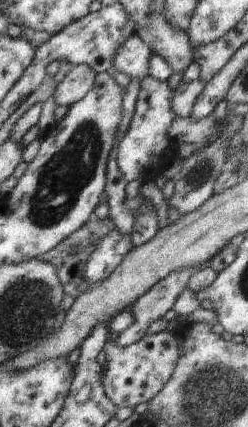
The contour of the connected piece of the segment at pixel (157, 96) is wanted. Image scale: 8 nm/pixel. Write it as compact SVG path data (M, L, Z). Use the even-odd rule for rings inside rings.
M146 75L140 83L140 90L135 110L127 133L118 145L117 164L126 182L139 180L145 182L150 176L160 174L176 157L179 143L171 139L168 129L177 115L171 109L171 99L175 89L171 89L166 81L159 81Z

